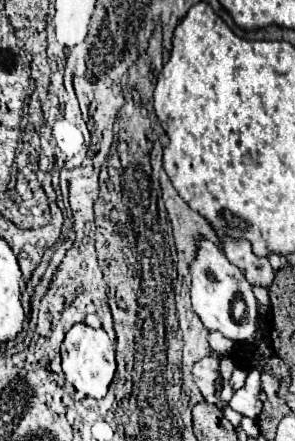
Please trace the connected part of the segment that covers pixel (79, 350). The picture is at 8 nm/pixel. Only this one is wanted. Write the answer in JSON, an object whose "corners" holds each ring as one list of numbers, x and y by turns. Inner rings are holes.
{"corners":[[76,323,66,333,62,343,62,373,78,393,84,393,94,399,102,399,108,393,108,385,115,371,115,344,110,341,104,329,94,329,94,327,88,327,86,323]]}

